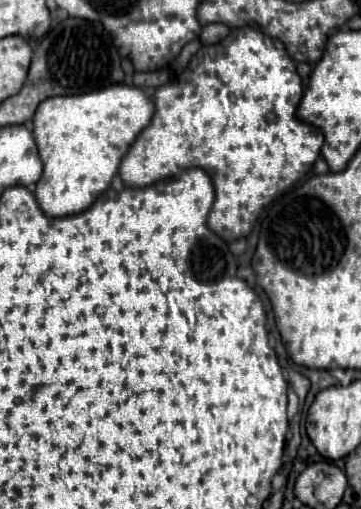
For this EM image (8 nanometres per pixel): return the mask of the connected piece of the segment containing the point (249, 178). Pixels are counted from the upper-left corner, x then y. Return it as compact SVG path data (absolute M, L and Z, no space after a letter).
M235 28L219 44L203 46L181 76L157 88L155 116L121 160L119 174L125 186L143 188L175 176L183 168L203 168L215 186L215 204L207 218L209 228L227 242L245 238L261 210L301 180L321 154L323 132L301 122L295 114L301 96L303 84L285 46L259 30Z

